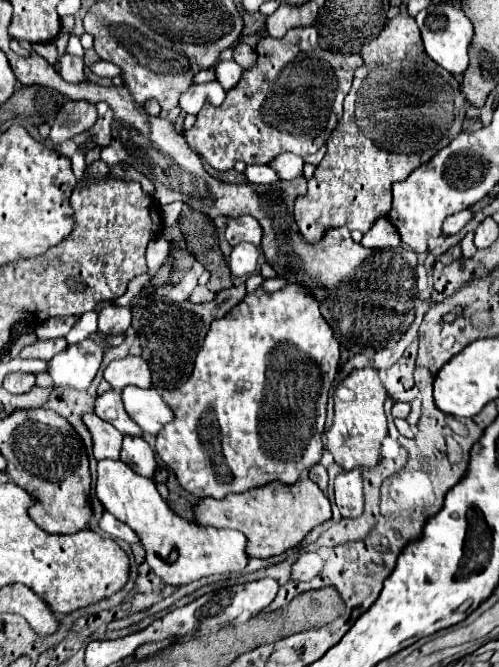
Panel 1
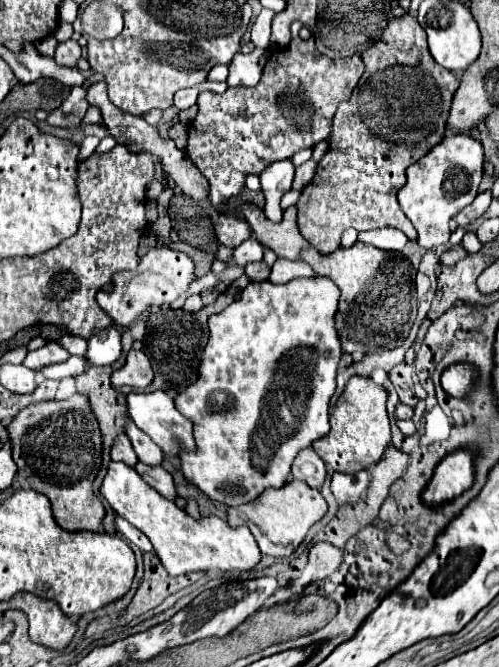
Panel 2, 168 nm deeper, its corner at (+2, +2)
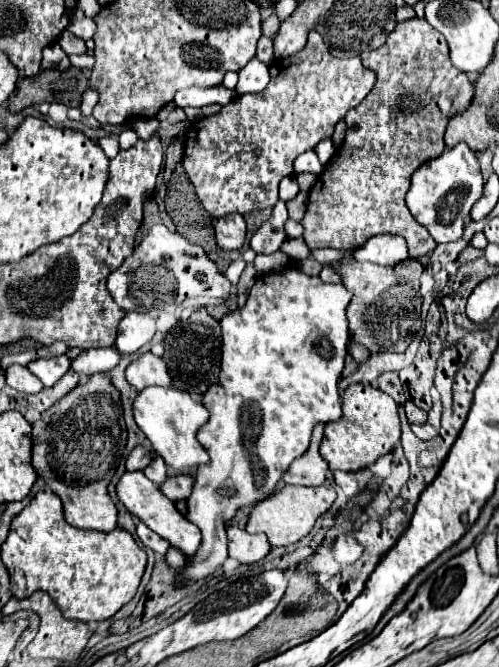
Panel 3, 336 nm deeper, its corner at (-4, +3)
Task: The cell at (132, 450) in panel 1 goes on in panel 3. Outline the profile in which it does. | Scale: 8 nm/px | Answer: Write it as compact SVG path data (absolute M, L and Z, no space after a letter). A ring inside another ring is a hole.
M180 474L180 476L172 476L172 478L166 478L166 482L160 486L160 490L172 500L186 500L192 492L192 486L194 486L194 478L188 476L188 474Z

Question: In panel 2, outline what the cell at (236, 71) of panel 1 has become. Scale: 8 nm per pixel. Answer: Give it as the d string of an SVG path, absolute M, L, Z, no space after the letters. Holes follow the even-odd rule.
M254 49L250 55L238 53L230 61L228 87L254 87L260 81L262 67L266 63L266 51Z

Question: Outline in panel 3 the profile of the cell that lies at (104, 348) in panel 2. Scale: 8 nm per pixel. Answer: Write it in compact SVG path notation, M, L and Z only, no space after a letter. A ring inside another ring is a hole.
M128 312L118 326L118 338L116 338L116 348L122 354L132 354L138 352L144 344L152 340L156 332L156 324L148 314L138 314L138 312Z

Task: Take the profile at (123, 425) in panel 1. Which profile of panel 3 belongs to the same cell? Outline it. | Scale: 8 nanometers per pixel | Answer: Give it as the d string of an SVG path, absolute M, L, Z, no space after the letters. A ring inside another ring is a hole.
M156 456L154 462L144 470L144 476L148 480L152 480L156 486L160 486L166 480L166 466L164 466L164 462L160 462L160 458Z

